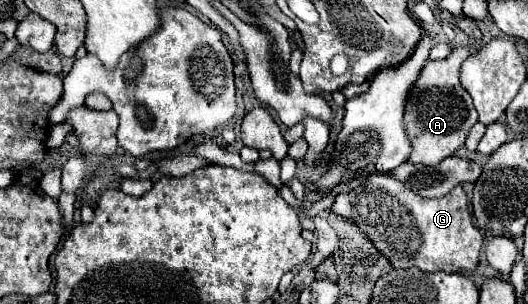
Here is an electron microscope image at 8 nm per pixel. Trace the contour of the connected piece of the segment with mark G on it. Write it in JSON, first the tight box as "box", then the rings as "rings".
{"box":[332,174,484,272],"rings":[[[374,174],[348,194],[338,194],[332,212],[358,222],[374,246],[386,254],[394,268],[418,268],[422,272],[474,270],[480,260],[484,236],[468,214],[468,198],[460,186],[442,198],[422,198],[392,176]]]}

